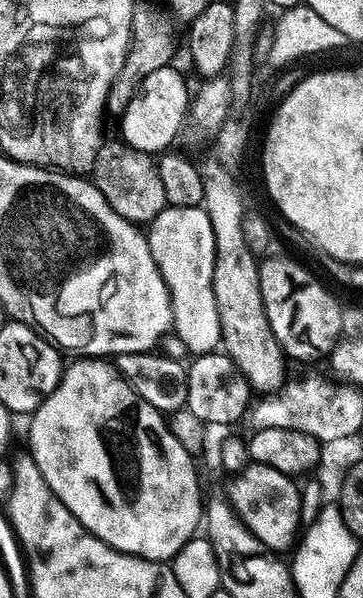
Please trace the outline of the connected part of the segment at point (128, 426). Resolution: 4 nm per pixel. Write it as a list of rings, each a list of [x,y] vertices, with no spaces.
[[[75,358],[72,364],[64,367],[62,376],[59,377],[59,385],[49,393],[41,402],[41,406],[30,413],[31,429],[27,436],[31,439],[29,454],[37,462],[49,490],[65,502],[65,506],[81,522],[81,526],[88,528],[101,542],[113,546],[119,552],[128,552],[134,556],[140,556],[146,560],[170,561],[200,531],[201,521],[205,516],[205,500],[199,497],[199,476],[195,473],[196,461],[186,452],[185,447],[174,437],[170,430],[164,413],[158,412],[149,402],[145,402],[133,390],[131,383],[120,374],[114,363],[107,358]]]

